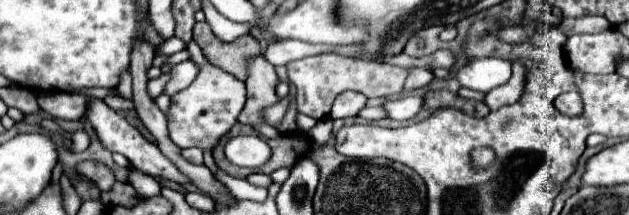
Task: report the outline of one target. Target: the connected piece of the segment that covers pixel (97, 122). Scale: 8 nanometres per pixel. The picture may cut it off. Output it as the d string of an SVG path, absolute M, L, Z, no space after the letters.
M95 99L95 101L91 103L91 107L89 107L89 111L87 111L87 119L91 121L91 125L93 125L93 129L95 129L97 137L99 137L99 141L103 143L103 147L109 149L111 153L121 153L121 155L125 155L125 157L131 161L131 165L133 165L135 169L141 169L143 173L149 173L149 175L153 175L153 177L169 179L169 181L179 183L179 185L191 183L191 181L173 165L173 161L169 161L169 159L161 153L161 149L159 149L155 143L149 143L133 125L129 125L129 123L125 121L123 113L109 109L101 99Z

